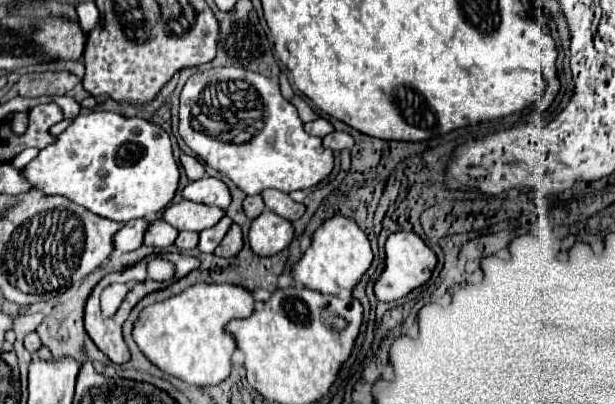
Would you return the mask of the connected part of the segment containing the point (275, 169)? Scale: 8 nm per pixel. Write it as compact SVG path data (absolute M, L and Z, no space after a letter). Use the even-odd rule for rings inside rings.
M212 68L190 76L180 94L180 136L198 158L202 158L210 168L226 174L246 194L260 194L268 188L276 188L286 194L304 188L308 190L320 180L324 180L334 168L334 152L326 150L320 138L304 132L296 108L282 98L278 84L262 74L244 68L230 68L230 72L214 72ZM218 76L226 76L226 80L230 80L230 76L234 76L234 80L246 80L250 86L254 86L254 90L260 96L262 128L258 128L256 136L244 144L222 142L214 136L206 136L204 132L194 130L190 124L190 112L192 106L198 102L198 96L202 94L202 84L206 84L206 80L218 80Z

